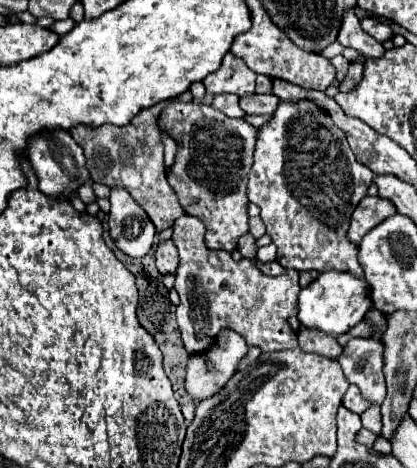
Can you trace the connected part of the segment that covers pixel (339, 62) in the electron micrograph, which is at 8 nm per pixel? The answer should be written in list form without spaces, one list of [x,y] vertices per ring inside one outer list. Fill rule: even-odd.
[[[337,55],[334,58],[331,59],[331,63],[333,66],[335,66],[336,70],[336,80],[340,83],[345,78],[348,68],[349,68],[349,62],[344,59],[343,55]]]

